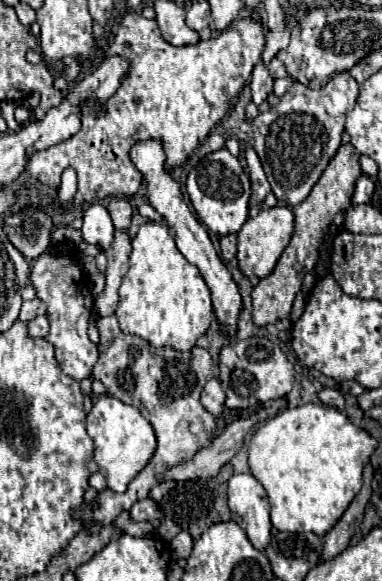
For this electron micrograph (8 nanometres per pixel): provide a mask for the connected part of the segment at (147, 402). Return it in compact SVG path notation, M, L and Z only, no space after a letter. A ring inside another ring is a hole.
M116 315L100 317L96 327L100 331L100 343L98 343L100 357L98 363L94 365L92 377L104 383L108 395L140 409L140 413L150 421L150 425L156 431L158 449L148 461L148 465L130 481L124 493L114 493L112 489L104 489L98 493L96 503L82 503L78 509L72 511L72 517L82 521L82 527L92 535L96 535L100 527L110 525L120 515L120 511L128 511L132 503L146 499L148 491L158 483L158 475L164 469L190 459L198 449L206 447L212 441L212 431L216 427L214 417L200 403L200 391L206 385L206 381L212 377L212 359L206 349L200 347L194 347L192 351L178 351L172 347L156 349L148 341L136 335L122 333Z

